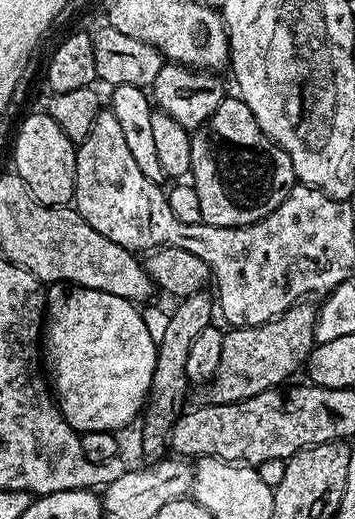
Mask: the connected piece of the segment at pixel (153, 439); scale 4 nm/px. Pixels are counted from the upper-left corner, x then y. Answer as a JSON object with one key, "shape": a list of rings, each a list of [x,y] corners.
{"shape":[[[209,292],[188,295],[177,302],[174,314],[166,321],[166,326],[156,337],[158,354],[156,355],[156,371],[152,375],[150,395],[141,414],[142,421],[142,453],[147,462],[161,461],[167,456],[170,430],[174,428],[182,416],[186,405],[186,368],[188,367],[188,351],[196,340],[196,335],[204,331],[215,320],[214,301]]]}

